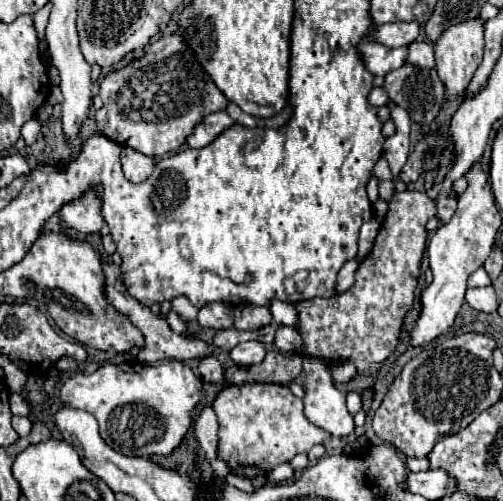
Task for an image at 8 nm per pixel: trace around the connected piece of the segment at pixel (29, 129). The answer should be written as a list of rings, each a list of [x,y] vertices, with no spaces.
[[[33,117],[22,127],[22,137],[24,137],[24,141],[26,141],[26,145],[32,145],[37,137],[38,133],[40,133],[41,124],[37,120],[36,117]]]

